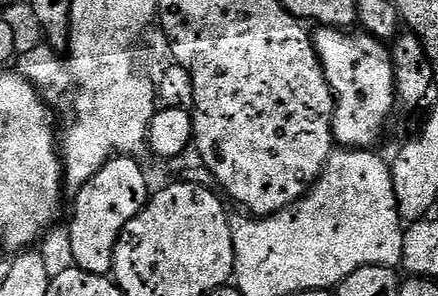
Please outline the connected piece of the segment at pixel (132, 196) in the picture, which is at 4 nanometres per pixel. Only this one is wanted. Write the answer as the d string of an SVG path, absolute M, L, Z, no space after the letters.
M134 158L110 159L73 197L74 213L70 216L70 256L74 259L71 261L77 268L88 274L110 276L113 273L116 242L120 238L124 226L128 226L128 222L132 222L132 218L136 218L136 214L140 214L140 210L152 195L152 187L150 188L150 184L146 181L146 176L142 173L142 168L138 163L139 161Z

